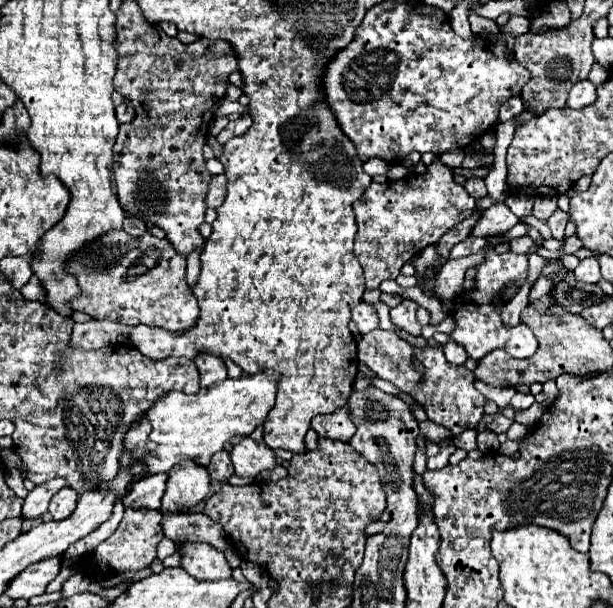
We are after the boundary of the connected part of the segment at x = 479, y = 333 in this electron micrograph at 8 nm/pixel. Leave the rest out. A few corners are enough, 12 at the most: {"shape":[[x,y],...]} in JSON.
{"shape":[[488,249],[474,289],[454,299],[450,337],[480,361],[494,349],[528,359],[524,323],[500,319],[504,287],[528,277],[526,255]]}

